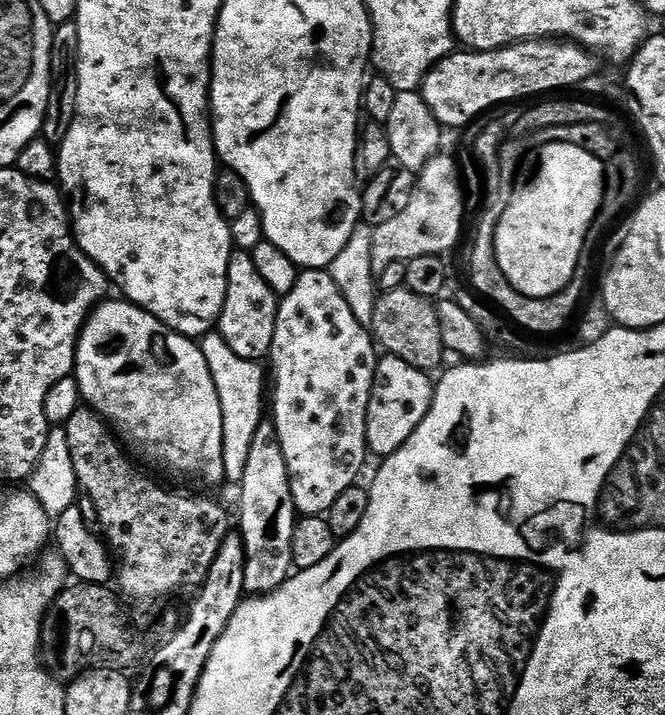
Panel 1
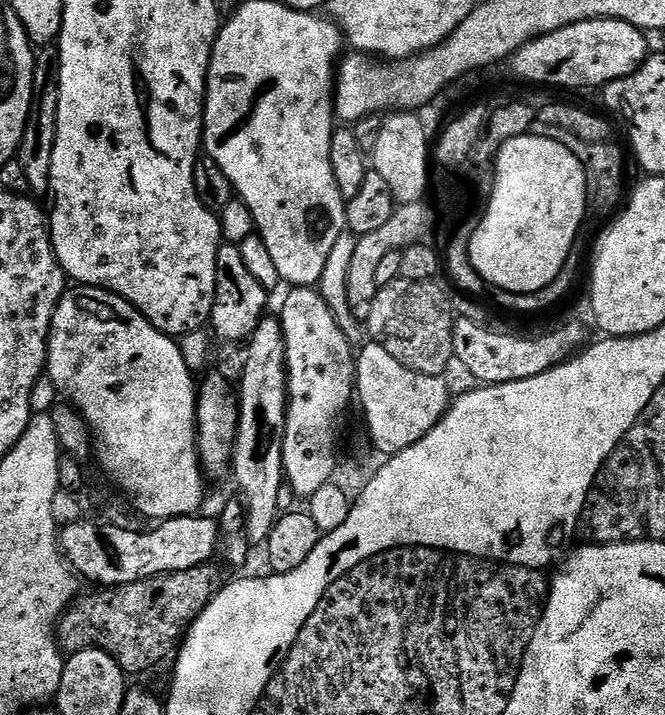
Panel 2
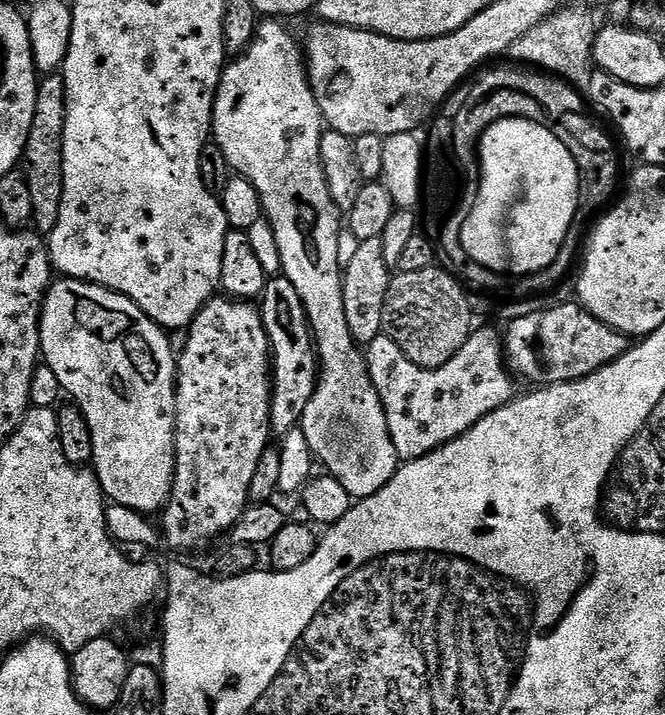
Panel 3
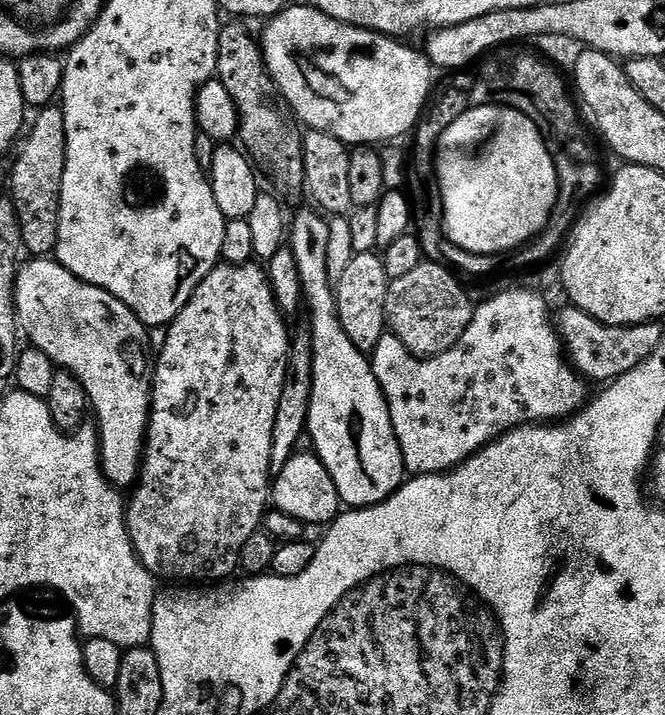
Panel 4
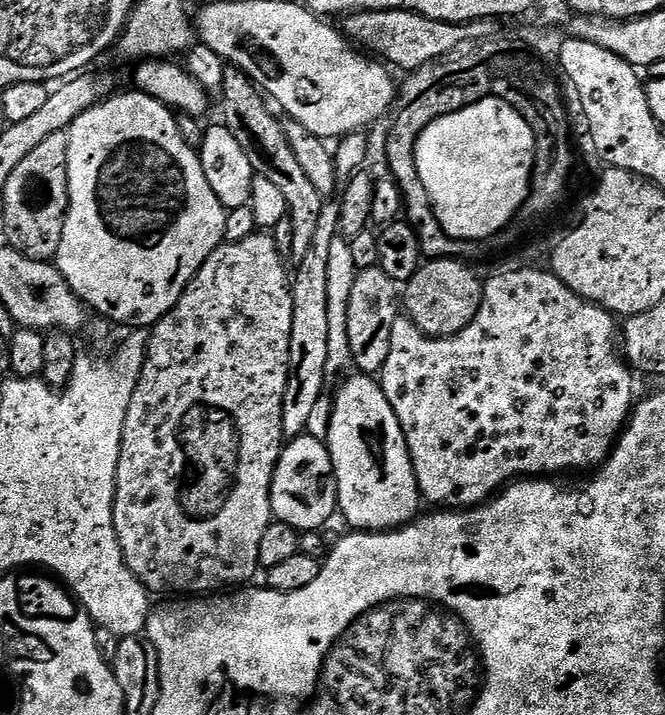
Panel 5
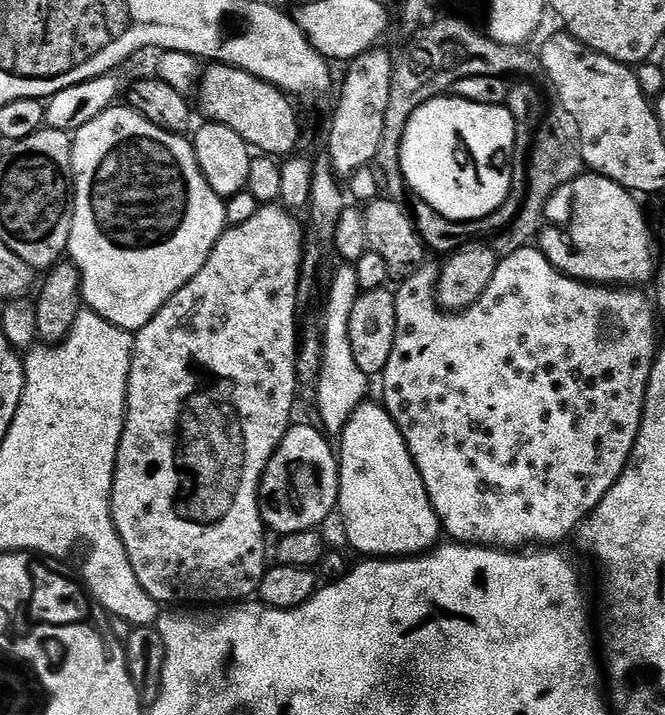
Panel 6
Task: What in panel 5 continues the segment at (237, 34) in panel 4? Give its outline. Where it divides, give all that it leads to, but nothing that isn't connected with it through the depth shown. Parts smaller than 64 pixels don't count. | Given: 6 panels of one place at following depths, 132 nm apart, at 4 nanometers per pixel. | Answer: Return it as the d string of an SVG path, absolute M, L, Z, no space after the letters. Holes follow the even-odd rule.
M225 65L222 74L222 110L225 127L231 130L234 138L242 145L242 150L249 159L251 168L257 176L270 179L279 191L285 195L288 215L293 225L293 245L290 260L293 265L304 260L304 255L312 244L317 230L320 213L325 199L314 187L314 182L306 175L306 170L298 161L298 156L291 150L289 140L285 136L283 123L276 118L266 104L267 99L255 86L250 77L233 65Z

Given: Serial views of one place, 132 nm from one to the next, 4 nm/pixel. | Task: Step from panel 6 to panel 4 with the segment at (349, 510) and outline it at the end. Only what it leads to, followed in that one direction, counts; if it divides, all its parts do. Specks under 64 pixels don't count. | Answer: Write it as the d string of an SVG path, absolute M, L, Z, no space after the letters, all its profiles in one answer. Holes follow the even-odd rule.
M319 211L300 212L290 224L290 247L297 259L298 274L303 284L303 295L312 306L313 351L313 396L309 408L307 435L312 435L311 447L315 455L330 470L330 478L334 478L334 486L338 486L341 501L349 509L369 508L392 497L406 480L404 455L400 449L398 438L394 434L394 426L390 418L388 403L380 388L378 378L372 369L371 359L350 342L350 334L340 321L336 305L336 289L334 281L327 272L327 250L329 249L329 221Z

